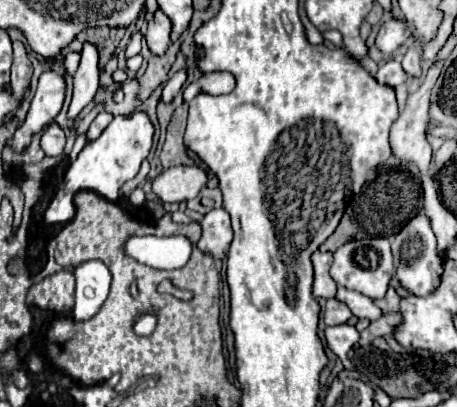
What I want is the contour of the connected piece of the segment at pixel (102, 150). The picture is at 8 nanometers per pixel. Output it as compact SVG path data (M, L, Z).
M134 110L128 116L114 116L114 120L106 126L106 130L96 140L90 140L82 148L78 158L70 164L70 168L64 176L64 182L60 184L58 192L54 194L54 198L46 210L46 222L50 222L50 224L70 222L70 218L74 216L72 198L74 198L74 194L78 194L82 190L96 192L110 200L118 200L118 192L120 192L122 184L126 180L134 178L140 170L142 160L146 160L146 156L152 148L152 136L154 136L154 126L146 112Z

